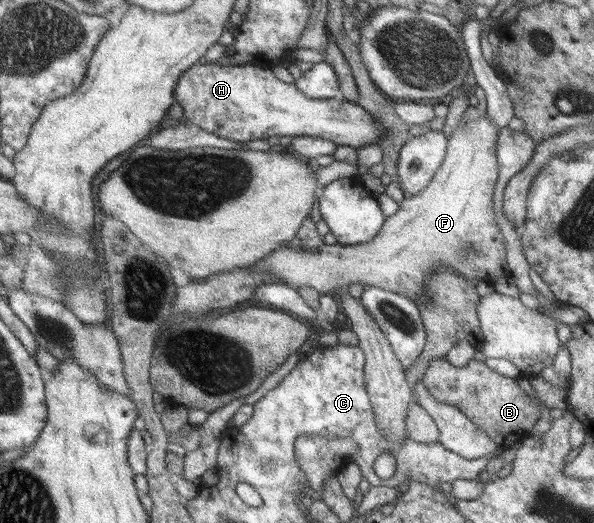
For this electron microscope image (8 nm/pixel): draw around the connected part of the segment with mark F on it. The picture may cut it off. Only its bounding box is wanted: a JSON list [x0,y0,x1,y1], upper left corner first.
[250,114,508,302]

